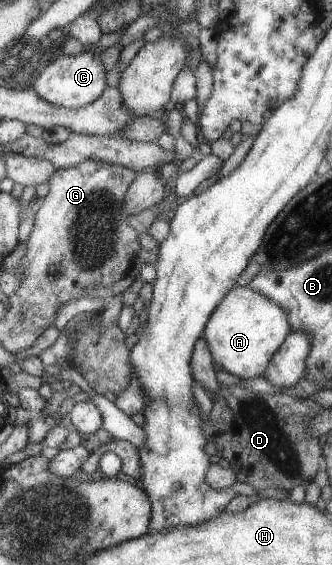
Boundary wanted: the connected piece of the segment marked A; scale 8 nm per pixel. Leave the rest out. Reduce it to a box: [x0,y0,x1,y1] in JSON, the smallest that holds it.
[201,287,290,382]

